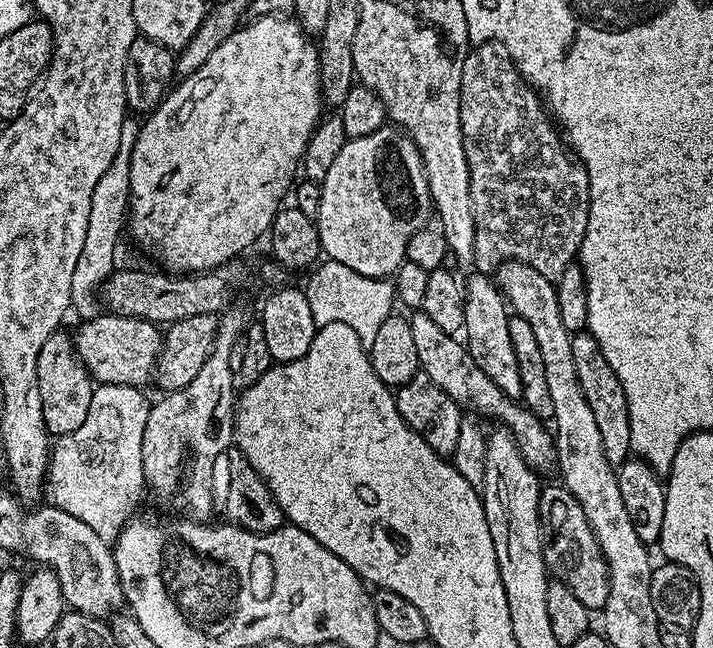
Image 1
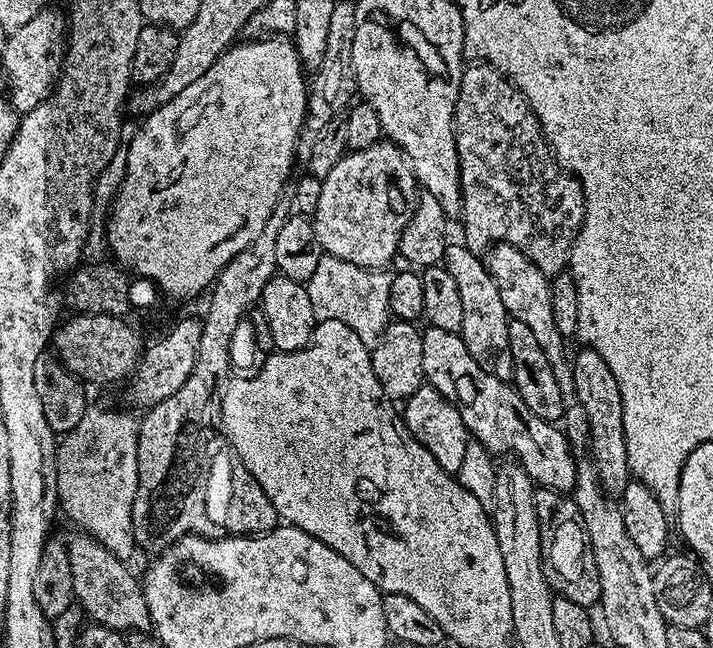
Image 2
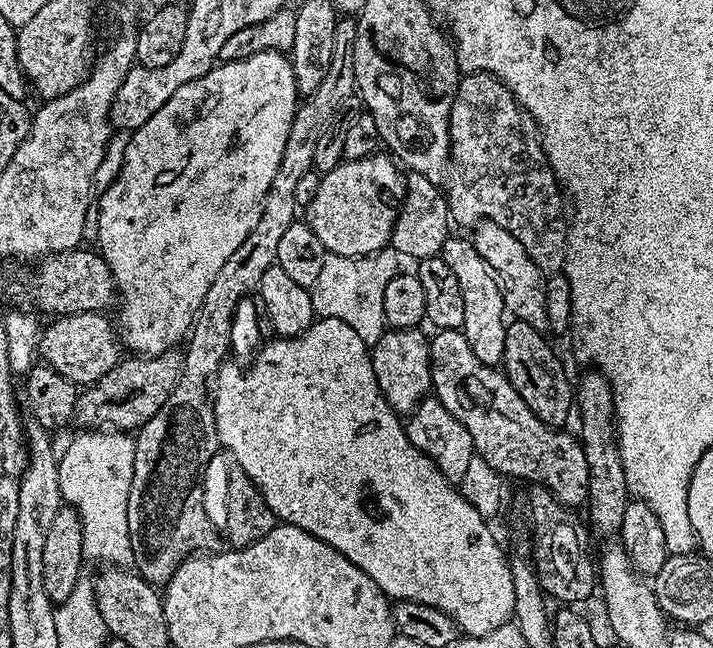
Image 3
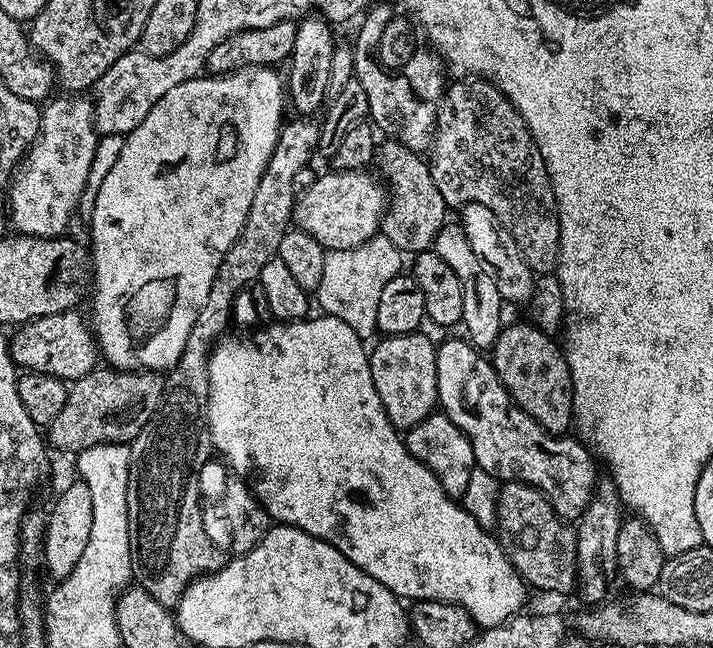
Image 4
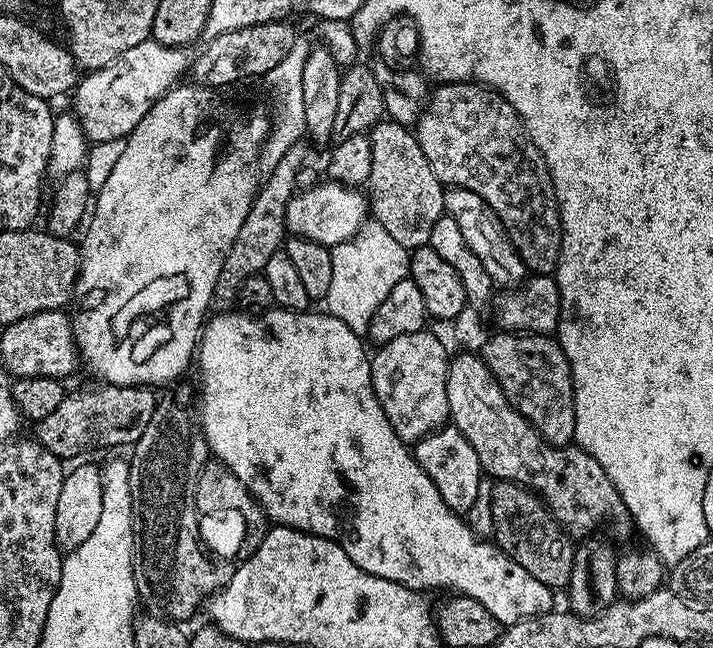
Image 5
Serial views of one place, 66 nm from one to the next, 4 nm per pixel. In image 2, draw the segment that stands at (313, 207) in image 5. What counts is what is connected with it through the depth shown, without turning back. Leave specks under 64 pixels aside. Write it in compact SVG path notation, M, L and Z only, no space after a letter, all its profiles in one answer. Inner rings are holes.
M332 169L322 178L322 194L318 198L318 210L314 217L316 233L320 239L320 244L329 256L337 256L346 262L354 262L363 268L384 268L391 262L392 255L394 257L397 255L400 246L400 235L408 224L408 217L411 216L413 205L415 205L417 199L418 181L413 172L400 172L395 176L392 172L335 172Z

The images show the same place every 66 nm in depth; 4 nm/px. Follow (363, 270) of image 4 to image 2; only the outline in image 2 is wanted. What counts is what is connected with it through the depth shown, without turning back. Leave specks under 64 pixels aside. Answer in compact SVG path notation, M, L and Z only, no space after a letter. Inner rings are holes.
M326 254L318 262L318 270L306 282L310 306L314 306L317 321L333 320L350 326L370 350L380 341L380 335L390 323L388 307L392 278L393 273L384 268L363 268Z

